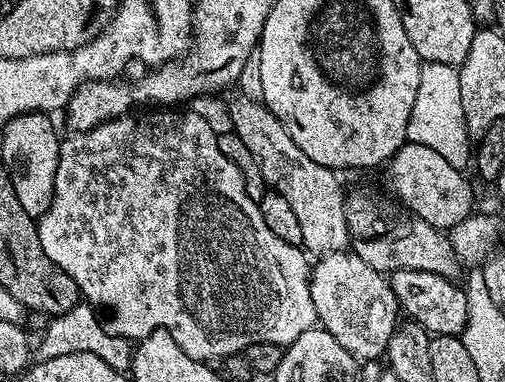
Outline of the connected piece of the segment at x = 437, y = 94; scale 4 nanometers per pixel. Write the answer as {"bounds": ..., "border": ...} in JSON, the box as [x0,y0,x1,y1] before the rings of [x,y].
{"bounds":[406,62,471,171],"border":[[[424,62],[419,75],[419,91],[415,95],[415,107],[411,107],[411,119],[407,119],[406,142],[410,145],[431,147],[443,155],[451,167],[465,171],[471,165],[471,138],[463,115],[463,99],[459,95],[459,69],[447,63]]]}

